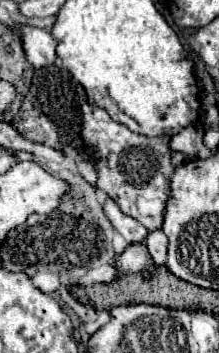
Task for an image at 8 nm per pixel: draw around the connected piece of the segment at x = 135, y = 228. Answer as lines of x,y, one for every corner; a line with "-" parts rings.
106,197
106,201
104,201
104,215
108,217
108,221
114,225
114,229
116,229
128,243
142,243
142,241
146,239
148,229
146,229
142,223
138,223
134,217
124,215
124,213
120,211
120,207
116,205
116,201
110,199
110,197

